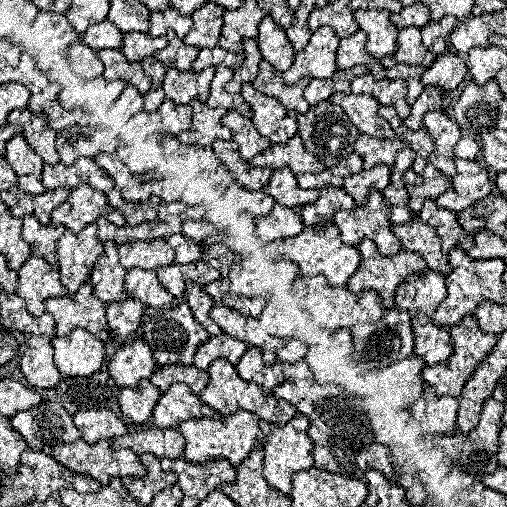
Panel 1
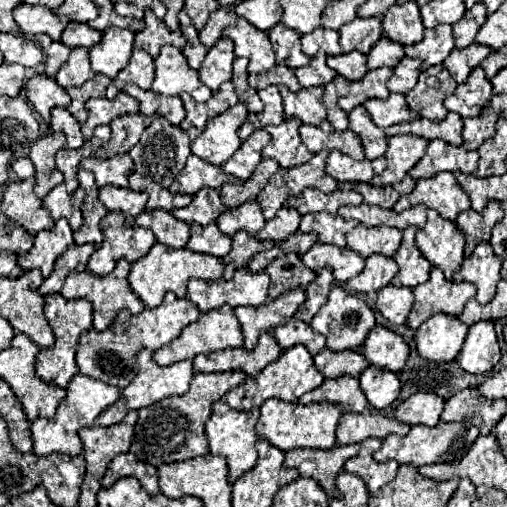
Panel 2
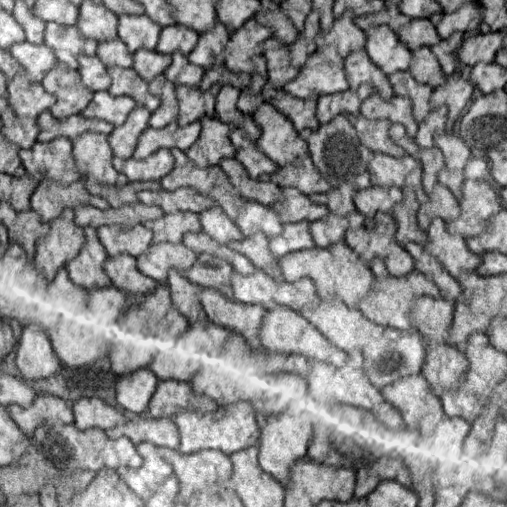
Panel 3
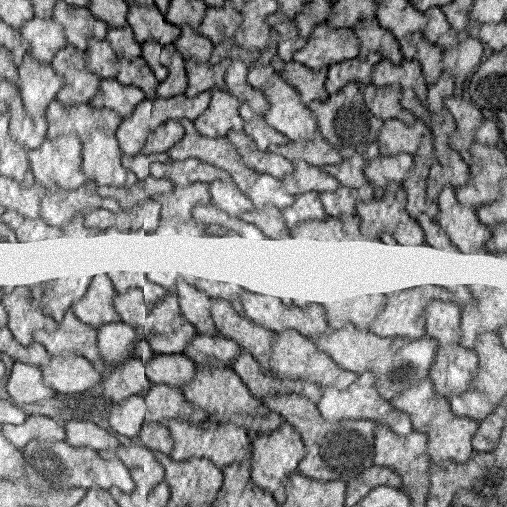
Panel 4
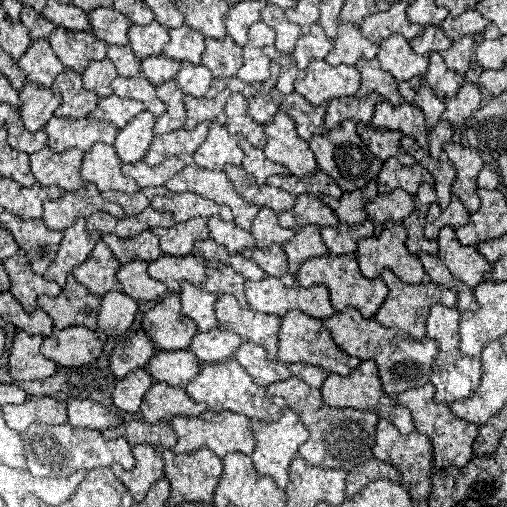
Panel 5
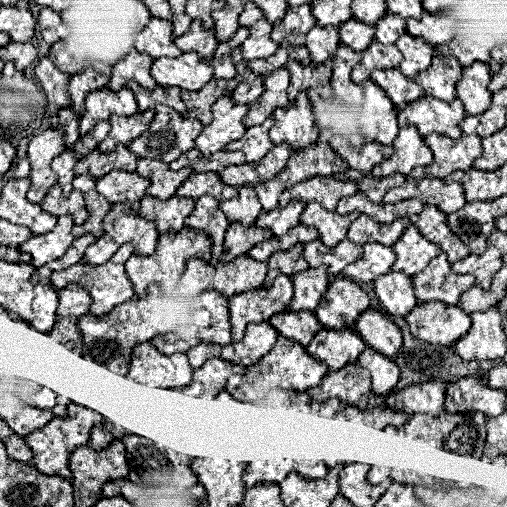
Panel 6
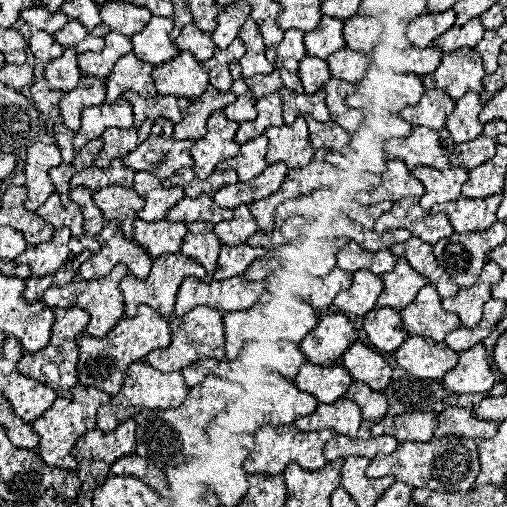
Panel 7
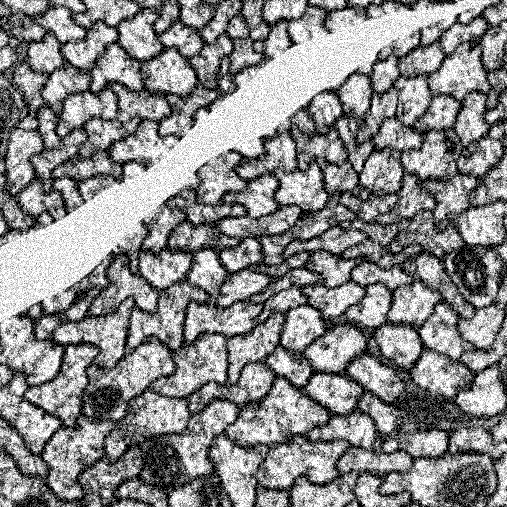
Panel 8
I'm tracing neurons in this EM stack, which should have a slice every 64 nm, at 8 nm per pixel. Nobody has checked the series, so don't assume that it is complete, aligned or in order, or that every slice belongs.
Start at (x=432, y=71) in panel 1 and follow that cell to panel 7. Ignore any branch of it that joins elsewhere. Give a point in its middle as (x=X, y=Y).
(x=46, y=100)

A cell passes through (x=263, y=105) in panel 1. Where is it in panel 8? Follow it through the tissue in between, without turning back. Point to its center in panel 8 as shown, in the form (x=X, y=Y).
(x=216, y=176)

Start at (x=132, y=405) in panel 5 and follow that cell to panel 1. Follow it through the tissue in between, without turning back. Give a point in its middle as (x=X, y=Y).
(x=137, y=403)

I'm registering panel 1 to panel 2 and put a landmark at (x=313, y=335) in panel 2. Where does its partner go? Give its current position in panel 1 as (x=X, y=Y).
(x=208, y=352)

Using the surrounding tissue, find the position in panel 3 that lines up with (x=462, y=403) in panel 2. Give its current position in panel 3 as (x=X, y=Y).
(x=52, y=406)

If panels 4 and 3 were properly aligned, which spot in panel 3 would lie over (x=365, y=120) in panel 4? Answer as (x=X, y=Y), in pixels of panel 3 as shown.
(x=356, y=152)

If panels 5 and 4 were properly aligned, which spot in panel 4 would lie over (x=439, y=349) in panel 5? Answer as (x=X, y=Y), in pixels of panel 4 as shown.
(x=439, y=346)

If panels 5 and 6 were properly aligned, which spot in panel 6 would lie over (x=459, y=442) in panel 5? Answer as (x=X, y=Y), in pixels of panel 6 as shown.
(x=45, y=449)

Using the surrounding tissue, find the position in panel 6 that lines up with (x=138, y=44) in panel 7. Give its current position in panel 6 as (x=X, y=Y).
(x=138, y=40)

